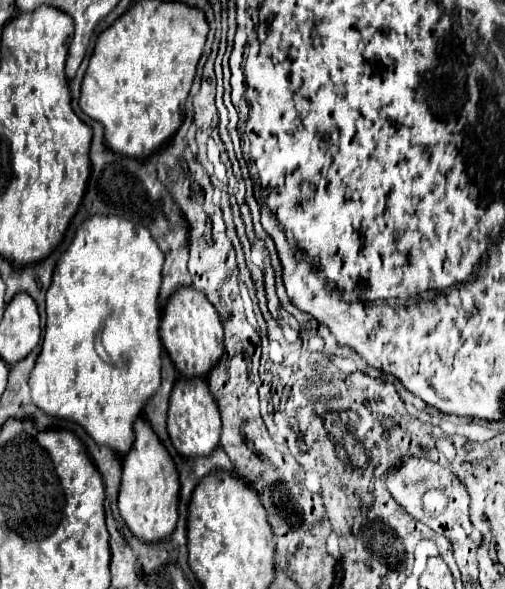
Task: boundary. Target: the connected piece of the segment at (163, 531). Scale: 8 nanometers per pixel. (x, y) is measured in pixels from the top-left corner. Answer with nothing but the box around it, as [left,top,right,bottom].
[119,418,179,544]

